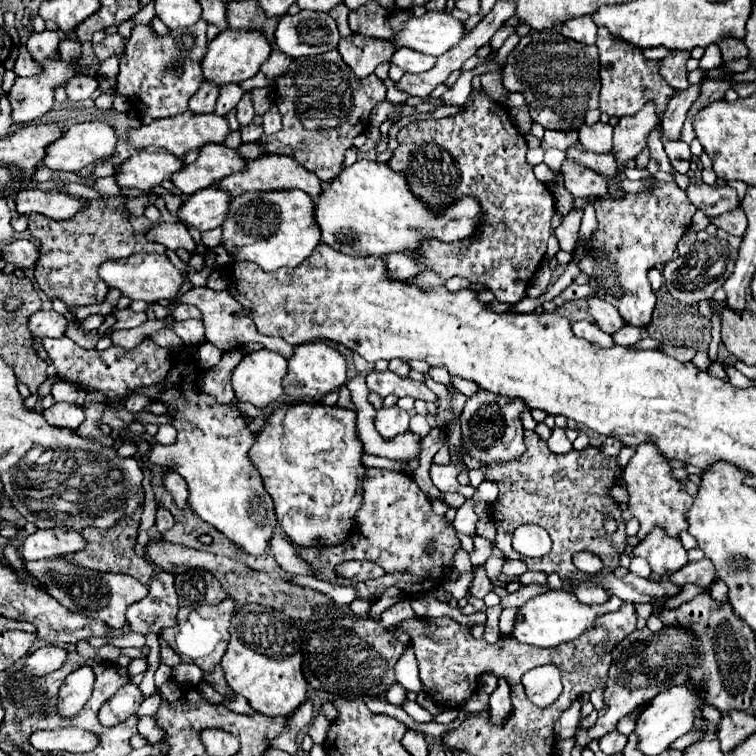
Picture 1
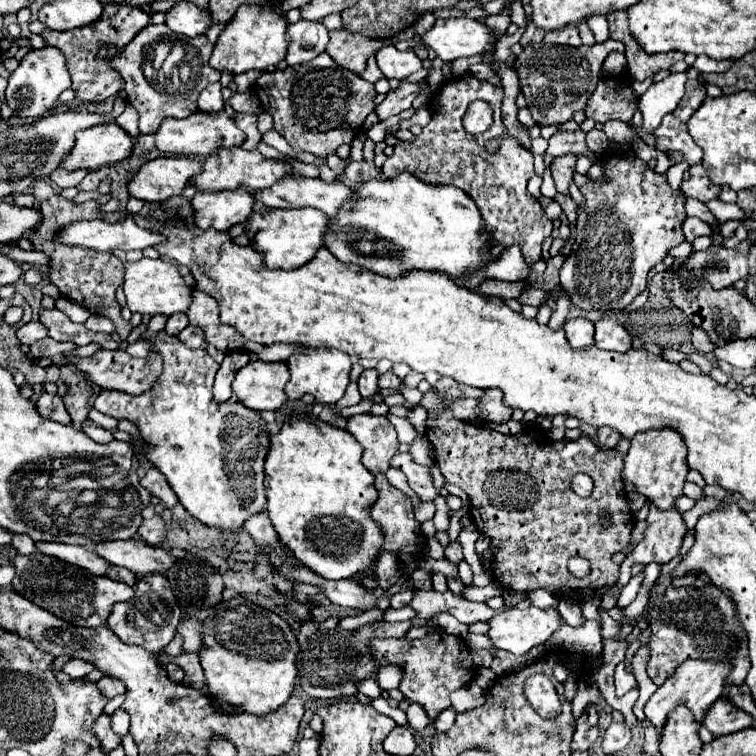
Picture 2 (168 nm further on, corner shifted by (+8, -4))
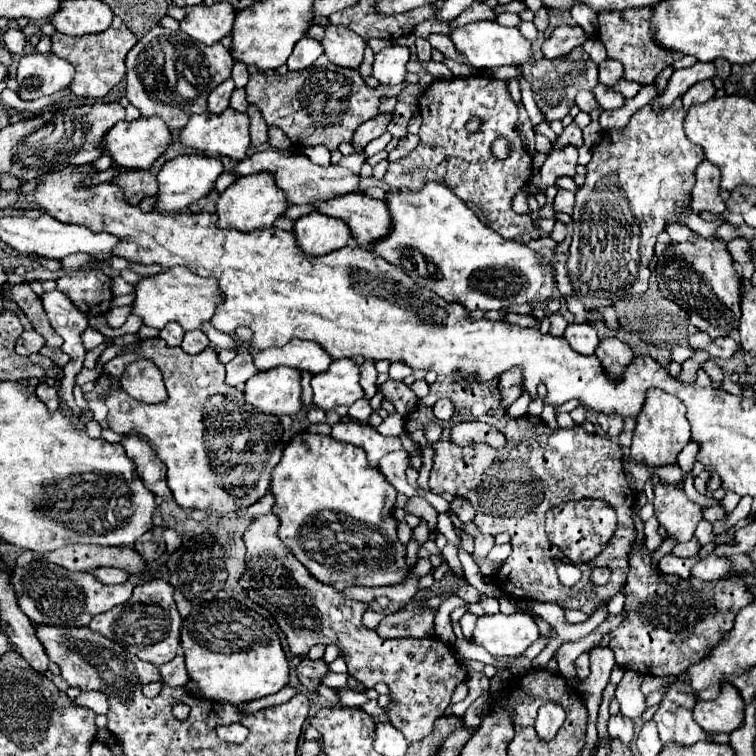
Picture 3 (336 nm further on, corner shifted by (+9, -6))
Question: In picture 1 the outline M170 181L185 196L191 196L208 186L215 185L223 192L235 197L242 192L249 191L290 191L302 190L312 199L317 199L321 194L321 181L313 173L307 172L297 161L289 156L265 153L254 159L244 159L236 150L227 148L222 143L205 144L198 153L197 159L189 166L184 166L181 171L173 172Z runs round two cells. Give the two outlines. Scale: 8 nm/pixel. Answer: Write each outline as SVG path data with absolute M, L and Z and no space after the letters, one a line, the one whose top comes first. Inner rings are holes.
M222 143L205 144L197 159L181 171L173 172L170 181L185 196L191 196L208 186L215 185L230 173L244 171L247 160L236 150Z
M265 153L264 156L248 159L244 171L230 173L229 176L225 176L225 179L216 182L215 187L229 193L232 197L249 191L290 191L291 189L298 189L309 194L312 199L317 199L322 191L321 183L317 176L307 172L305 168L302 168L297 164L297 161L289 158L289 156Z

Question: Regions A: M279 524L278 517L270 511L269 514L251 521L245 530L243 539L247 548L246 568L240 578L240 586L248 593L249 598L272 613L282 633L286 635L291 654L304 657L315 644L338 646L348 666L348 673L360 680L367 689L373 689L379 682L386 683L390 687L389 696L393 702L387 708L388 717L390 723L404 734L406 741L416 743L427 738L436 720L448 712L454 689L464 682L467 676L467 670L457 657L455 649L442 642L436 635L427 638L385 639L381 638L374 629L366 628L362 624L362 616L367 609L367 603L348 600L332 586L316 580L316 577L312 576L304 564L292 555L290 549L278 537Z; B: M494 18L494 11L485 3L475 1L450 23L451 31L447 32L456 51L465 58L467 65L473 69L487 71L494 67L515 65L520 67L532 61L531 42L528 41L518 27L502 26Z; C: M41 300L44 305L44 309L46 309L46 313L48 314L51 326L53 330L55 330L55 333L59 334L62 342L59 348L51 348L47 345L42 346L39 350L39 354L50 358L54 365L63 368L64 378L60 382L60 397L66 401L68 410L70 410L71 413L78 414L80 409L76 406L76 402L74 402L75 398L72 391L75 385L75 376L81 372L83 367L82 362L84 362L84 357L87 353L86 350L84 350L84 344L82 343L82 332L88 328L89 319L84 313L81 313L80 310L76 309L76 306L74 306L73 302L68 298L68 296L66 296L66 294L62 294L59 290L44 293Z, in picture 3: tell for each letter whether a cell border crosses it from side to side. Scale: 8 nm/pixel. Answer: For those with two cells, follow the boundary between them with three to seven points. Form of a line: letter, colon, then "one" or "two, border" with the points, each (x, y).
A: one
B: two, border (488, 21), (485, 19), (473, 20), (451, 29)
C: two, border (61, 346), (70, 358), (63, 367)

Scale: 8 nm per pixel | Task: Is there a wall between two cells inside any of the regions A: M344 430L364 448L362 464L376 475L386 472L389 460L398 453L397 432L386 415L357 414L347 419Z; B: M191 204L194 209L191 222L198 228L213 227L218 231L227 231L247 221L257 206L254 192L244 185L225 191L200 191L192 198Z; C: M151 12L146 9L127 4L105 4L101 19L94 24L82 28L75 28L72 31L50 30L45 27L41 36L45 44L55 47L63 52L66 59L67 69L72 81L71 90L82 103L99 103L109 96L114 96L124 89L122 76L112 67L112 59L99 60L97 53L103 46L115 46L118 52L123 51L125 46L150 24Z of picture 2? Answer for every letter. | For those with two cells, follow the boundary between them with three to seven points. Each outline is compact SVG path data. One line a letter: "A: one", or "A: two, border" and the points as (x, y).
A: one
B: one
C: one

